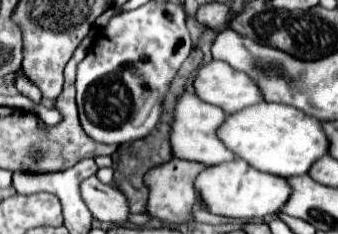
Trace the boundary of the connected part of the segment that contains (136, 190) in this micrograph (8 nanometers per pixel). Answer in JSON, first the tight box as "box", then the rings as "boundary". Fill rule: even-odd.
{"box":[112,49,202,213],"boundary":[[[194,49],[190,53],[190,59],[186,59],[186,63],[182,65],[182,71],[178,71],[178,79],[174,79],[174,87],[170,87],[170,95],[164,103],[164,115],[158,123],[158,127],[144,139],[132,141],[132,143],[122,143],[116,153],[112,155],[112,169],[114,169],[114,179],[120,183],[120,191],[130,199],[130,211],[132,213],[146,213],[146,203],[148,203],[148,187],[144,183],[144,175],[162,163],[168,163],[170,159],[174,159],[172,155],[172,147],[170,147],[170,131],[172,131],[172,121],[174,121],[174,107],[178,97],[182,95],[182,91],[186,91],[186,83],[192,71],[198,71],[202,65],[202,51]]]}

